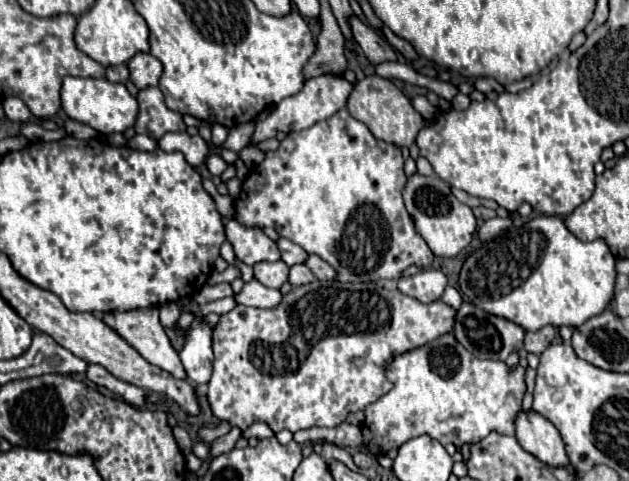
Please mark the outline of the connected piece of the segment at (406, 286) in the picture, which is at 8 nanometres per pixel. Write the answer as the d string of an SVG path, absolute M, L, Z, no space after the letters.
M429 268L429 270L421 270L415 276L401 278L397 286L403 294L417 298L423 304L429 304L429 302L435 302L441 298L441 294L447 286L447 278L443 272Z

